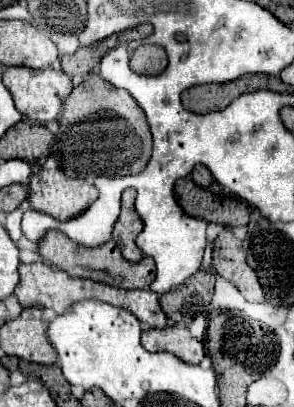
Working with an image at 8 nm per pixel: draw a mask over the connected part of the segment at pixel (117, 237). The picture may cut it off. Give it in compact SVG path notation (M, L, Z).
M132 188L124 190L124 194L122 194L122 212L120 212L120 218L116 220L114 232L112 232L112 240L122 250L122 256L130 262L138 262L142 258L142 250L136 246L134 240L144 228L142 218L134 210L134 198L136 198L136 192Z

